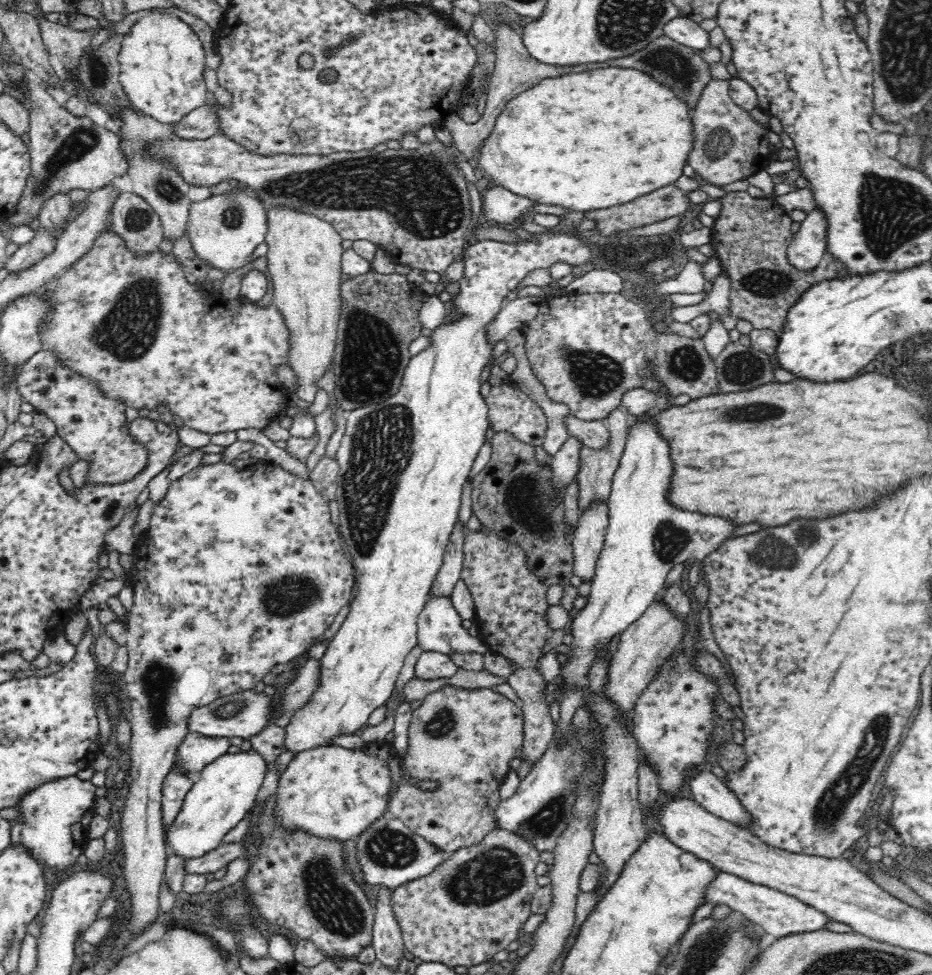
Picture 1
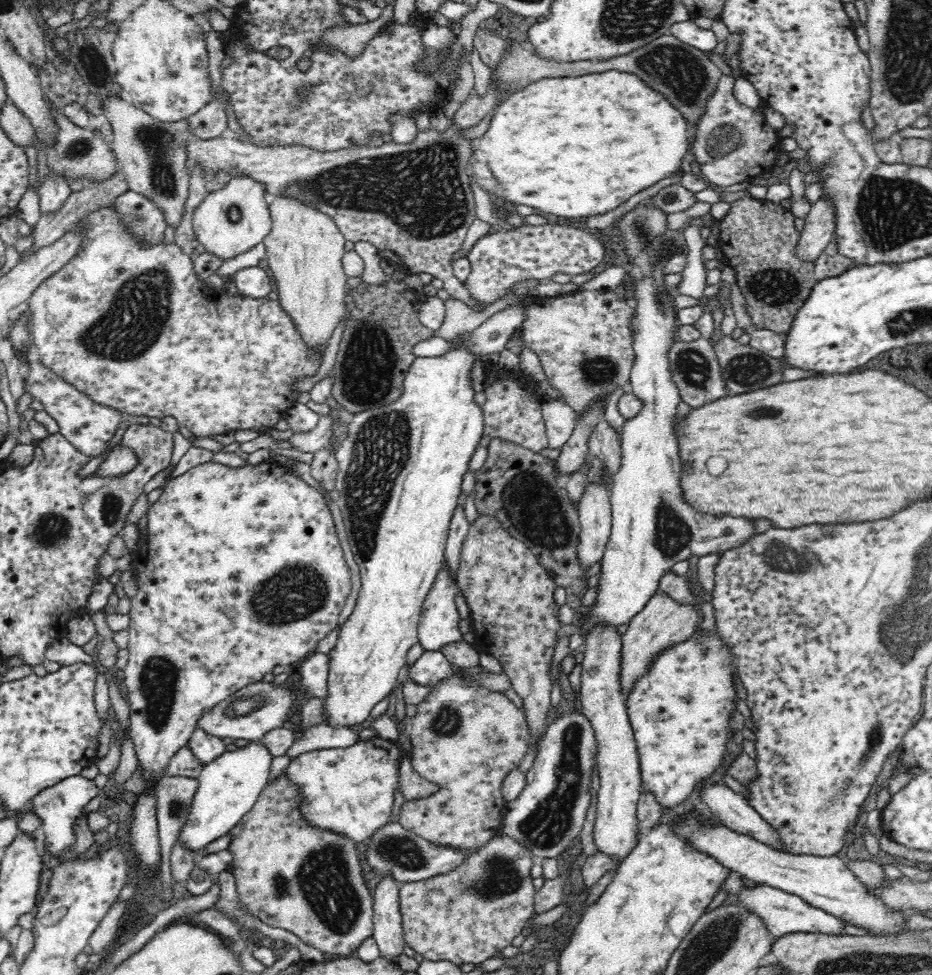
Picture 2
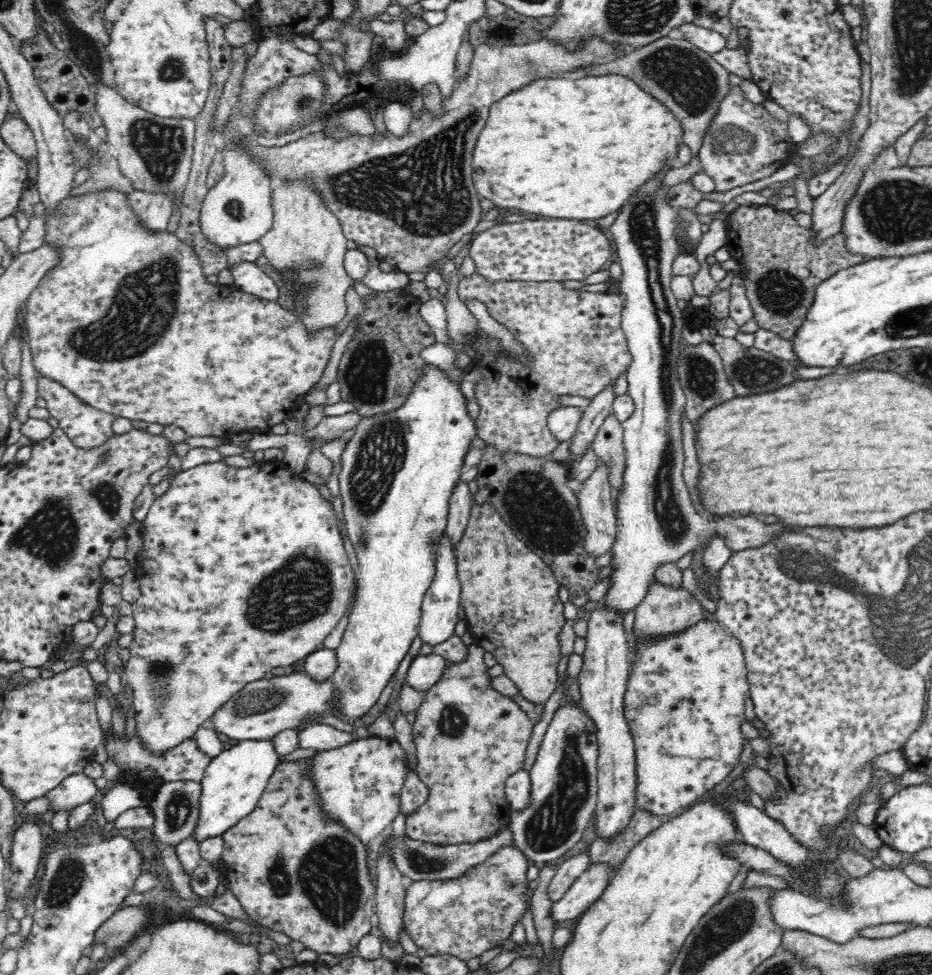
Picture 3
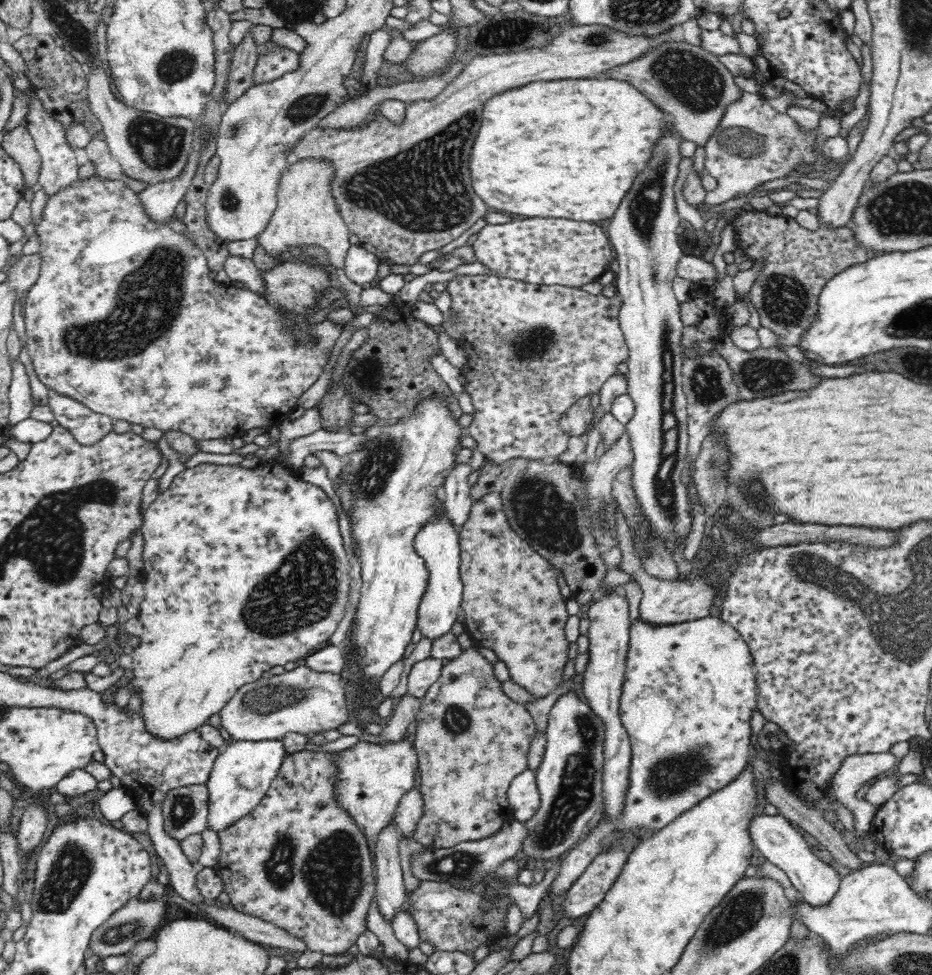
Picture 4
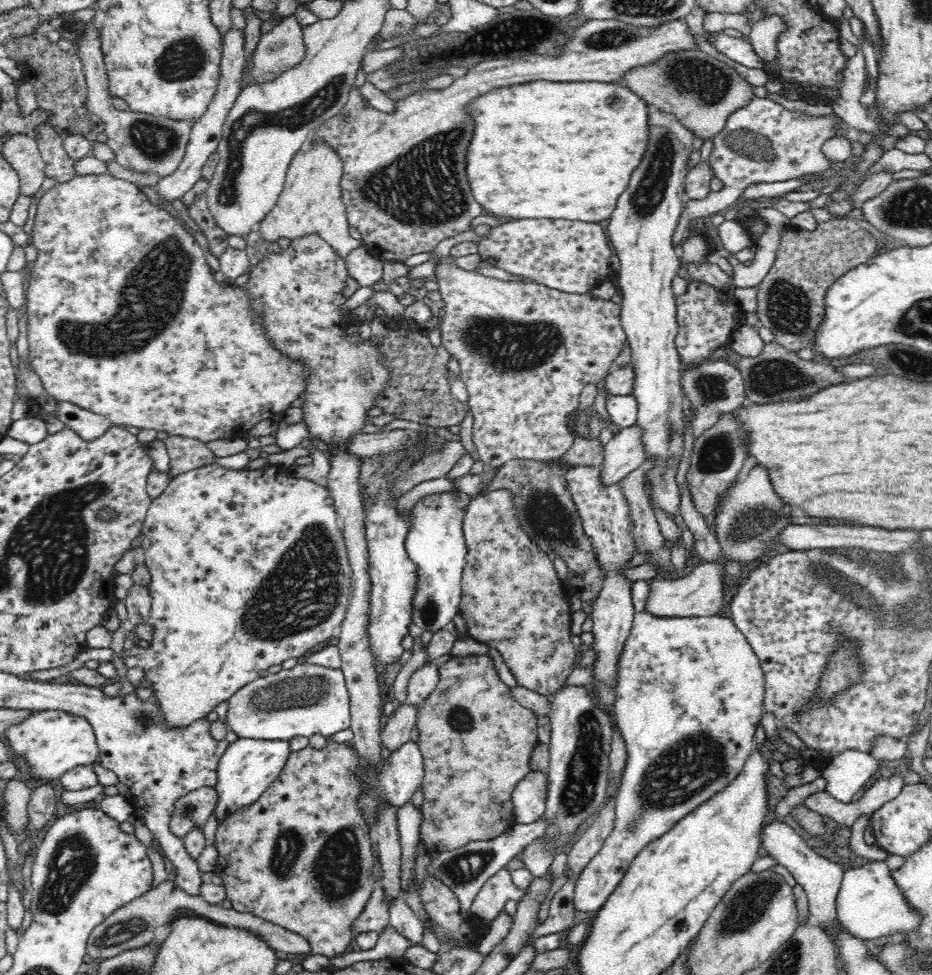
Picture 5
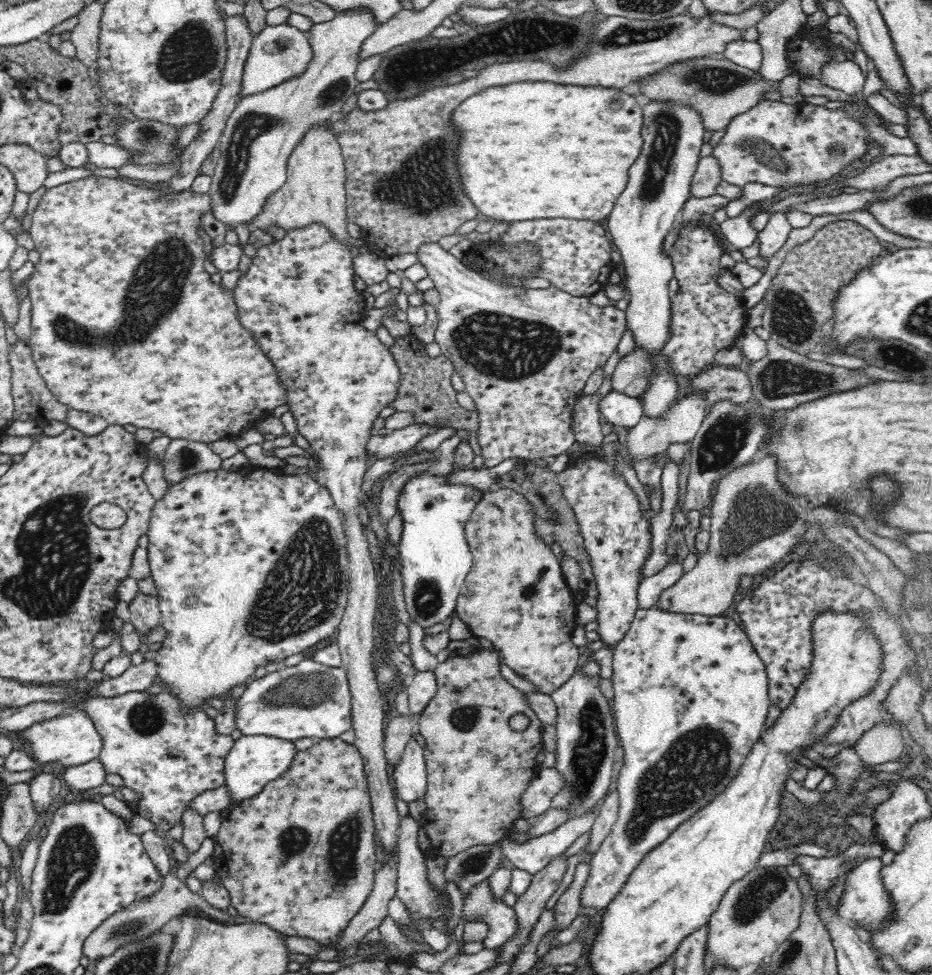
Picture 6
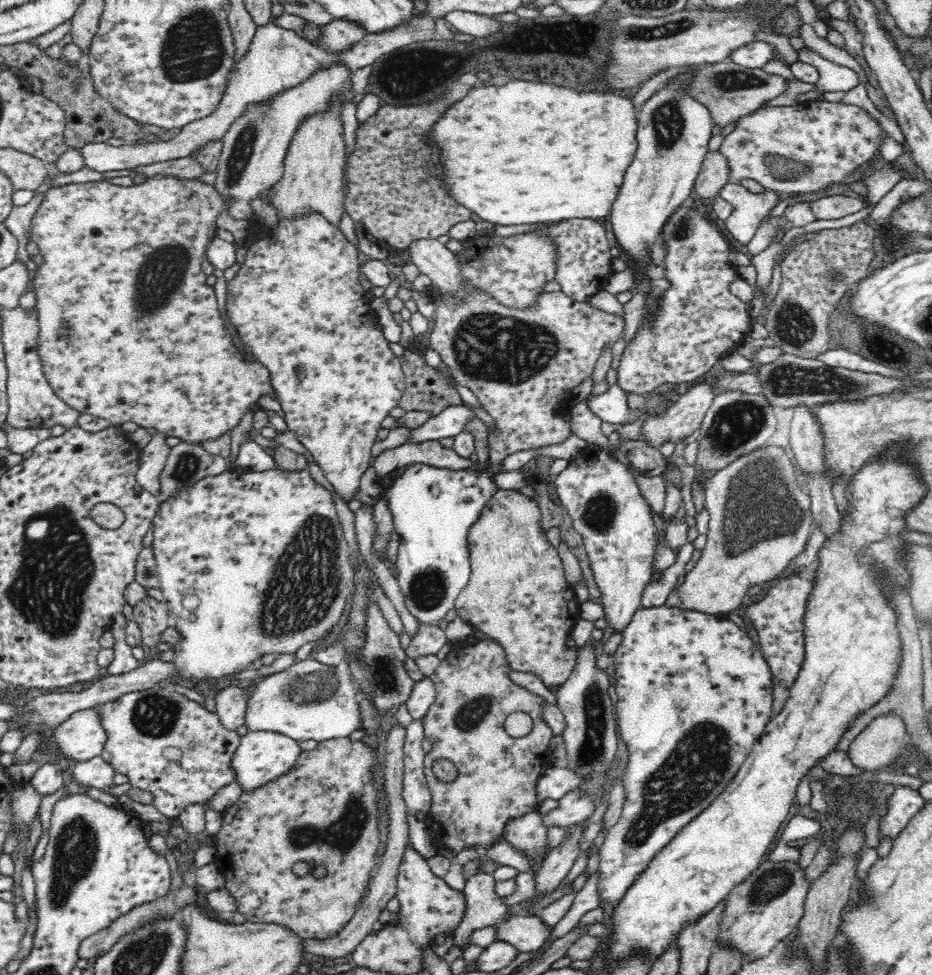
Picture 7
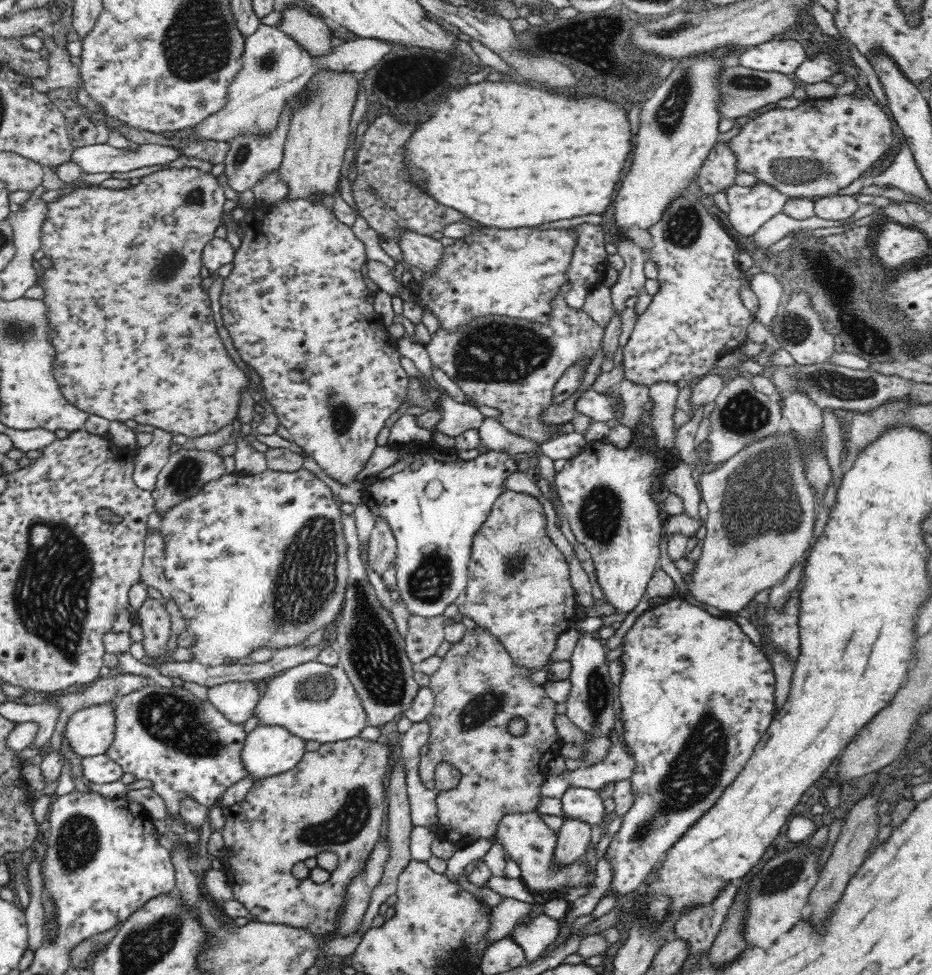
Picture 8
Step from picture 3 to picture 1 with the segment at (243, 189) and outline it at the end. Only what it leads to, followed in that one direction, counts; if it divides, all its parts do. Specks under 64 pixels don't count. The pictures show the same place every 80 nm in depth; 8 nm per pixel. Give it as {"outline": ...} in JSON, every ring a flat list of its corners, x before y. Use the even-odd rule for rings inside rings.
{"outline":[[251,190,212,195,206,200,191,202,189,208,187,233,194,253,208,265,208,270,222,270,225,277,254,260,252,253,264,242,267,230,266,206]]}

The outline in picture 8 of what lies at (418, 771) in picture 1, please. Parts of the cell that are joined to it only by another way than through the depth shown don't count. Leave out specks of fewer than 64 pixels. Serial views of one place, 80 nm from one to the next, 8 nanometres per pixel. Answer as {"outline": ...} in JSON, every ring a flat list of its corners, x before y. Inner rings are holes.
{"outline":[[478,627,476,630,467,630,458,642,452,643,450,650,442,657,440,668,429,676,435,704,426,718,430,725,429,751,421,756,420,778,428,788,433,789,434,768,438,762,448,762,462,774,456,787,436,794,436,839,457,848,476,840,494,841,503,816,537,811,543,797,540,784,548,773,548,762,560,754,562,740,554,727,554,701,546,695,543,686,536,686,528,680,531,671,516,665,504,645,488,631],[512,716,526,718,526,734,519,737,508,734,506,726]]}

